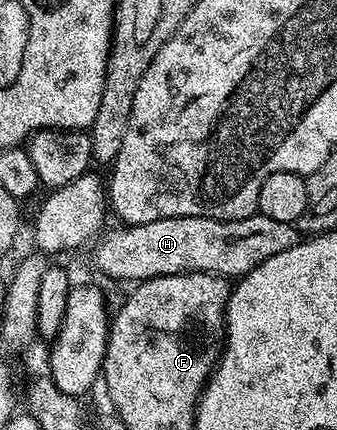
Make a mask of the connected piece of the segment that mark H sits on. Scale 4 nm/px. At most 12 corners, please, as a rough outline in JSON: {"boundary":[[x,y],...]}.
{"boundary":[[169,217],[119,225],[95,267],[131,281],[242,277],[301,242],[296,224]]}

